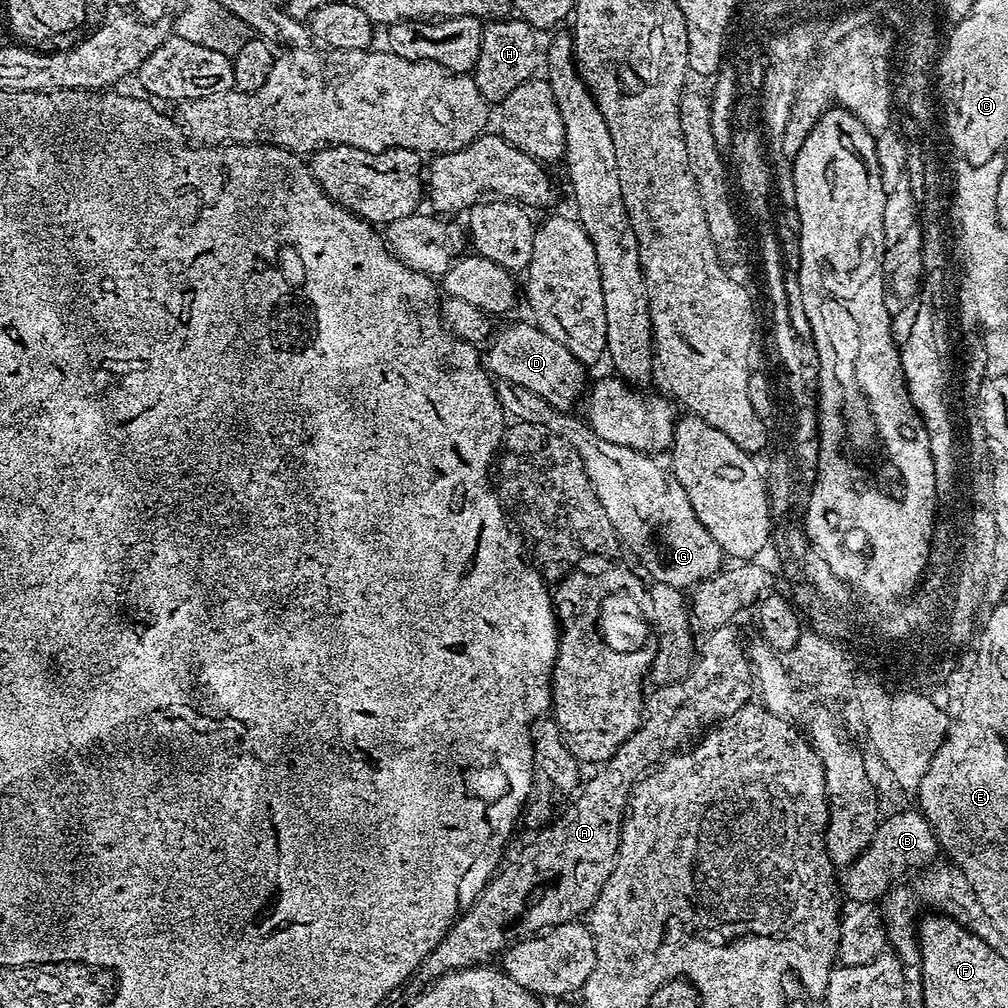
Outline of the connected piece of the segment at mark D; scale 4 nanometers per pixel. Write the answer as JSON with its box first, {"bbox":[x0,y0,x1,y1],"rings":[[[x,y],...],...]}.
{"bbox":[486,323,586,410],"rings":[[[535,323],[528,324],[508,324],[504,329],[497,331],[491,337],[490,343],[487,345],[486,351],[486,368],[489,373],[497,381],[504,381],[507,384],[524,387],[531,394],[536,394],[538,398],[544,400],[550,407],[557,410],[572,410],[576,404],[576,399],[583,397],[586,392],[586,384],[584,388],[584,372],[585,365],[581,364],[578,358],[574,358],[574,354],[570,354],[570,350],[566,350],[566,346],[562,346],[562,342],[554,342],[554,338],[550,338],[543,330],[536,327]]]}

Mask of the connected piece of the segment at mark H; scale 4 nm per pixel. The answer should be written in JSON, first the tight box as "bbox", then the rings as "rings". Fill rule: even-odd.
{"bbox":[474,18,542,102],"rings":[[[496,18],[484,24],[482,50],[474,69],[474,79],[478,90],[489,102],[499,102],[522,82],[537,75],[536,63],[541,62],[542,52],[536,49],[537,29],[531,28],[519,18]],[[513,19],[513,20],[512,20]]]}

